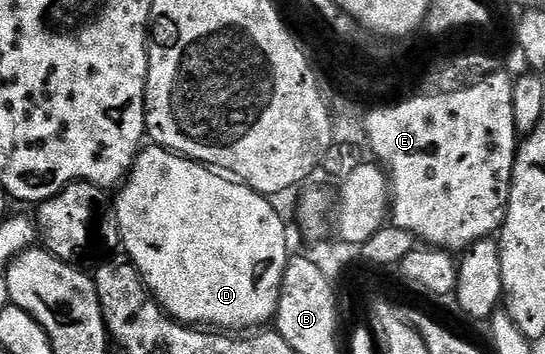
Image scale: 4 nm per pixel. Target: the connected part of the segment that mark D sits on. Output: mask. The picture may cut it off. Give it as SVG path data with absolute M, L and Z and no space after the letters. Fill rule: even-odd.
M147 144L140 149L131 165L131 172L125 181L118 187L119 195L115 198L115 222L119 225L119 238L123 241L122 253L137 268L139 277L148 292L158 302L164 312L171 315L176 322L188 326L203 328L218 328L223 332L251 332L256 328L263 328L274 319L278 306L279 289L282 276L286 270L289 259L287 252L287 226L283 223L281 215L275 211L275 206L270 197L258 194L241 182L232 180L222 173L216 172L212 167L195 162L192 158L184 158L181 154L173 154L164 150L162 146Z

